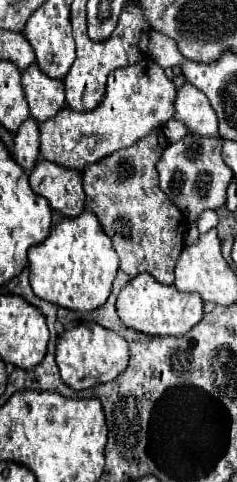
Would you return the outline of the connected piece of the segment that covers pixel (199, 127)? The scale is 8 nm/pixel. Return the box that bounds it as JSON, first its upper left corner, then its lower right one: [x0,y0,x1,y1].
[176,84,218,136]

